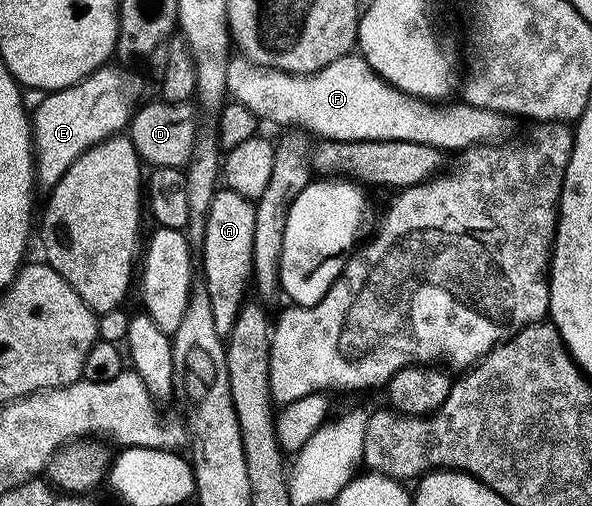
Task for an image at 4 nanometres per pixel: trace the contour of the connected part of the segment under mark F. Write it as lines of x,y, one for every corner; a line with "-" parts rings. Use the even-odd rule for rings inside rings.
350,52
339,60
327,64
314,74
288,74
285,70
271,70
267,66
256,66
250,58
244,56
230,57
227,64
227,94
232,101
251,108
258,120
265,118
277,126
285,128
300,128
310,135
330,142
427,142
442,152
454,150
460,152
470,146
482,144
501,144
509,134
510,115
500,114
497,110
488,110
478,106
460,104
446,114
432,110
432,105
422,99
414,98
412,94
403,94
394,86
384,82
367,64
360,53

